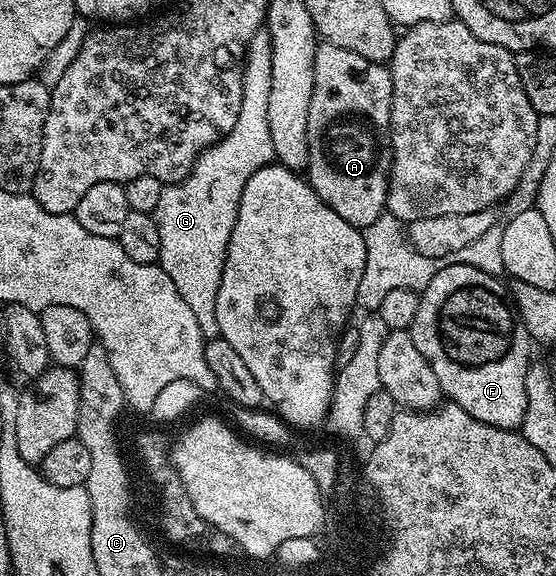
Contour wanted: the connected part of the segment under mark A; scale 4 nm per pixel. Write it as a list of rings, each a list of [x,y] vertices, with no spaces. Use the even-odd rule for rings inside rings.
[[[319,42],[314,49],[314,88],[308,105],[308,161],[304,171],[315,193],[344,221],[363,229],[372,225],[386,211],[386,194],[390,184],[390,110],[392,77],[386,63],[368,61],[352,49]],[[349,115],[370,123],[338,123]]]

